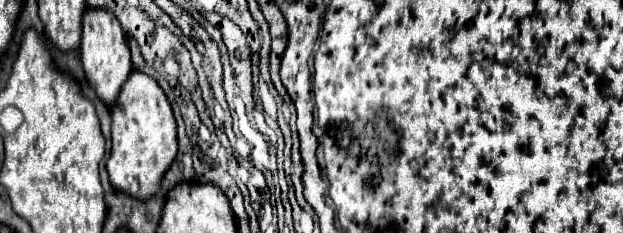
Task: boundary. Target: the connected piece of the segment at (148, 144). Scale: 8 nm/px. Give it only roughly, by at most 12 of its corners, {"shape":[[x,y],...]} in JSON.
{"shape":[[133,71],[111,107],[111,185],[149,199],[177,155],[155,79]]}

